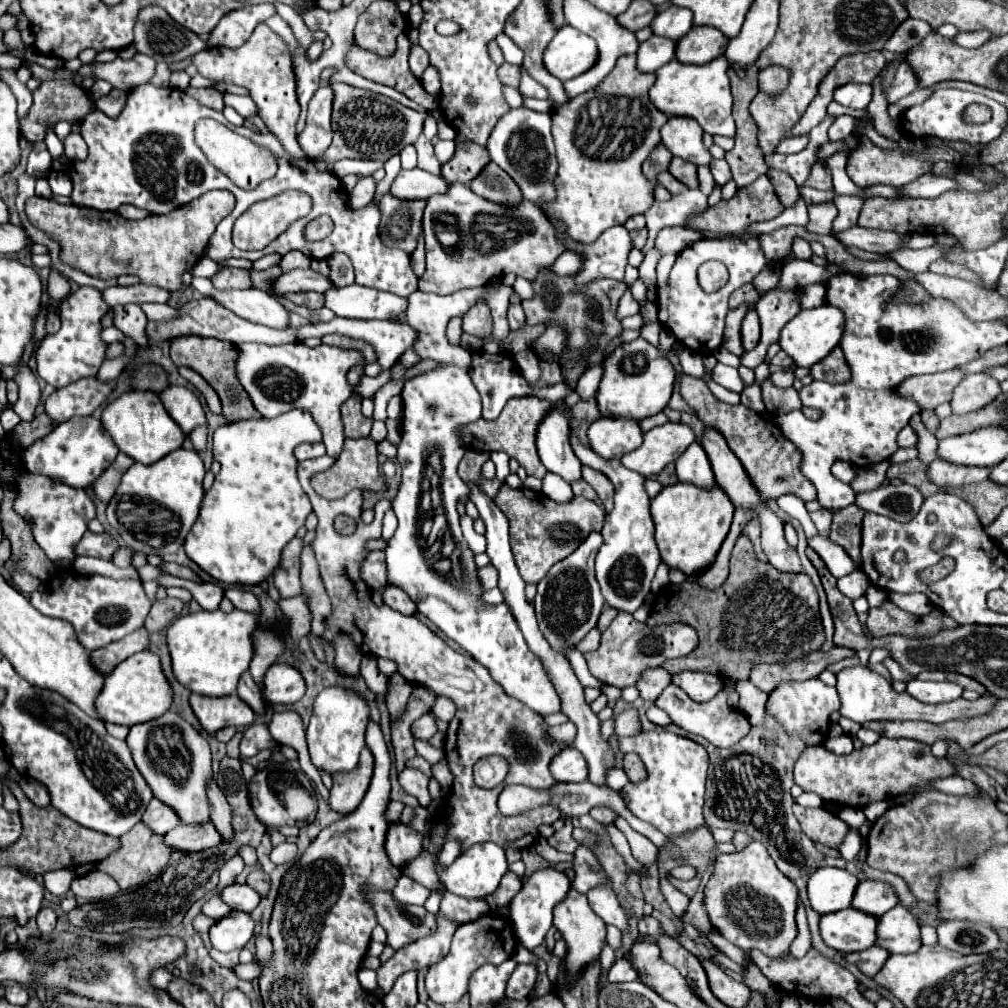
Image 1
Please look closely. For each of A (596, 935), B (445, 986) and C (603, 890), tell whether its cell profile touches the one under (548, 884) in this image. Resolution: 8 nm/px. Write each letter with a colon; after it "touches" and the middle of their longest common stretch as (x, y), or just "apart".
A: touches (556, 904)
B: touches (513, 930)
C: apart

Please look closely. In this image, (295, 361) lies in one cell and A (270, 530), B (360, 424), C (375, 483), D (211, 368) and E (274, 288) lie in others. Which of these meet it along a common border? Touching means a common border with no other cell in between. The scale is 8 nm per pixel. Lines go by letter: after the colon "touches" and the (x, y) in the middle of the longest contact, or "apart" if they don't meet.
A: touches (300, 409)
B: touches (342, 421)
C: touches (342, 448)
D: touches (243, 386)
E: apart

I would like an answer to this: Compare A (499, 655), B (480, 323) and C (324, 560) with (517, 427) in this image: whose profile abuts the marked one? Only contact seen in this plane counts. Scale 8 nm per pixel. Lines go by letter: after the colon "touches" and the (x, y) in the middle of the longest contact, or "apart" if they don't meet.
A: touches (458, 434)
B: apart
C: apart

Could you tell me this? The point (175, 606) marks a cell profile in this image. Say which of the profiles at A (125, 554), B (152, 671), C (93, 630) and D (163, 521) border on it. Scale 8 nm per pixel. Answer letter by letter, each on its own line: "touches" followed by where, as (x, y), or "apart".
A: apart
B: apart
C: touches (147, 614)
D: apart

